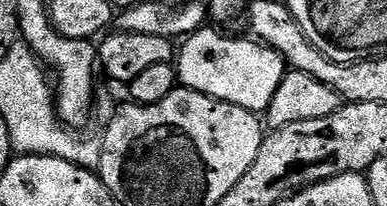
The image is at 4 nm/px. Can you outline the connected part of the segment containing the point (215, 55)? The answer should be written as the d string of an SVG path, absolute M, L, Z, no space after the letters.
M204 27L178 46L178 84L218 101L245 107L256 115L266 114L269 103L273 103L273 94L277 87L281 87L285 72L283 56L254 39L242 41L239 37L226 37L223 33L226 32L215 27Z

